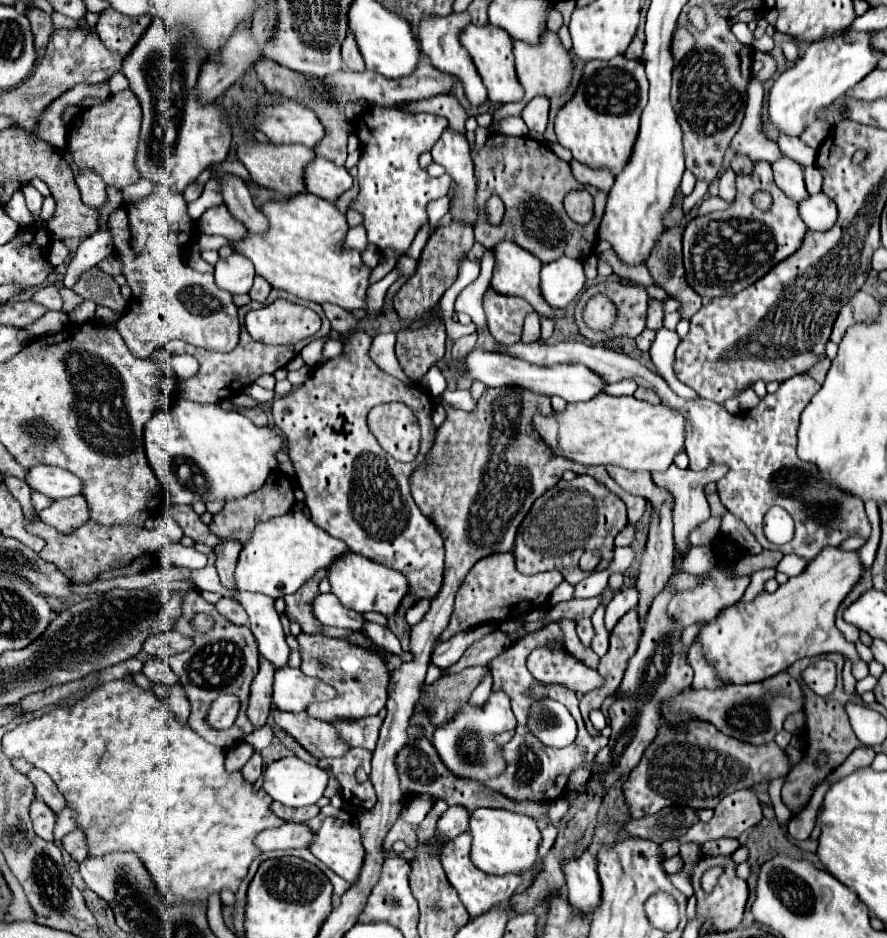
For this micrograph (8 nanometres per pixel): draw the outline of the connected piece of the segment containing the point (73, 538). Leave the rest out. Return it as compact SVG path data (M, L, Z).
M35 516L31 520L25 518L25 528L27 532L41 536L47 542L45 548L39 552L39 556L47 562L57 564L71 578L73 584L91 584L99 580L103 572L121 570L129 566L133 558L145 554L147 550L159 548L157 534L137 526L101 526L89 520L87 524L83 524L79 530L71 534L59 534L53 526L47 526L39 516Z

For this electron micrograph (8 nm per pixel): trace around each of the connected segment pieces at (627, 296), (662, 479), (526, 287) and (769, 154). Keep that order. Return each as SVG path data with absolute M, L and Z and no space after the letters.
M607 280L601 284L591 286L591 294L601 292L607 294L619 314L617 314L617 322L613 328L615 336L629 336L635 338L645 330L645 318L647 318L647 292L639 286L619 286L619 282Z
M671 464L665 472L651 472L653 480L667 488L673 496L675 496L675 510L673 510L673 522L675 522L675 546L677 546L677 552L683 552L689 544L687 544L687 536L689 532L701 524L703 520L709 518L709 504L705 500L705 494L703 494L703 486L707 482L713 482L713 480L719 480L723 478L727 472L727 464L717 464L717 466L709 466L707 470L701 470L701 472L695 472L695 470L681 470L677 468L675 464Z
M503 240L493 248L495 270L491 286L499 294L525 298L537 314L557 318L563 312L549 308L539 290L539 270L541 262L521 246L511 240Z
M755 76L751 82L747 82L747 110L745 120L737 132L737 136L731 140L731 146L737 154L749 156L753 162L767 160L775 162L775 158L781 156L781 150L775 142L767 140L761 134L761 104L763 104L763 84Z

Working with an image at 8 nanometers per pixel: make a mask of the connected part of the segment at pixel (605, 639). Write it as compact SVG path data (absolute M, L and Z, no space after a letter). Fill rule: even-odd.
M603 604L599 605L599 608L595 610L593 614L593 626L595 626L595 636L591 640L591 648L595 650L595 654L603 656L609 648L609 632L605 628L604 616L605 616L606 606Z

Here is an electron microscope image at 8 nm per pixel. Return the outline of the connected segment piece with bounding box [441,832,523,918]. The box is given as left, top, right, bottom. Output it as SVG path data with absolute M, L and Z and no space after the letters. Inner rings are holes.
M463 832L461 836L457 836L445 844L445 848L441 850L441 864L443 864L443 870L445 870L451 886L457 890L463 906L467 908L469 916L475 918L475 916L483 914L485 910L489 910L493 904L509 900L515 890L523 888L523 880L521 880L521 876L515 876L515 874L505 874L505 876L483 874L483 870L475 868L473 862L469 860L469 848L471 848L471 836L469 836L469 832Z

